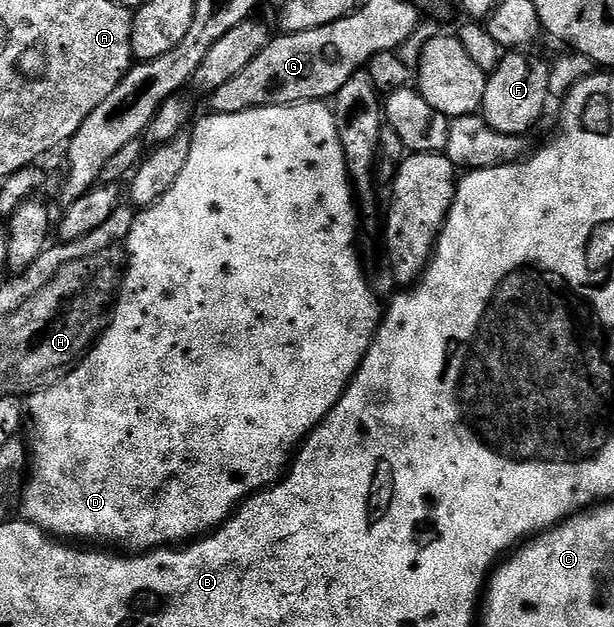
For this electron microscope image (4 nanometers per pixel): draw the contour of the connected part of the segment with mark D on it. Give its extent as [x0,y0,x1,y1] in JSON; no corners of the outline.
[19,100,382,554]

